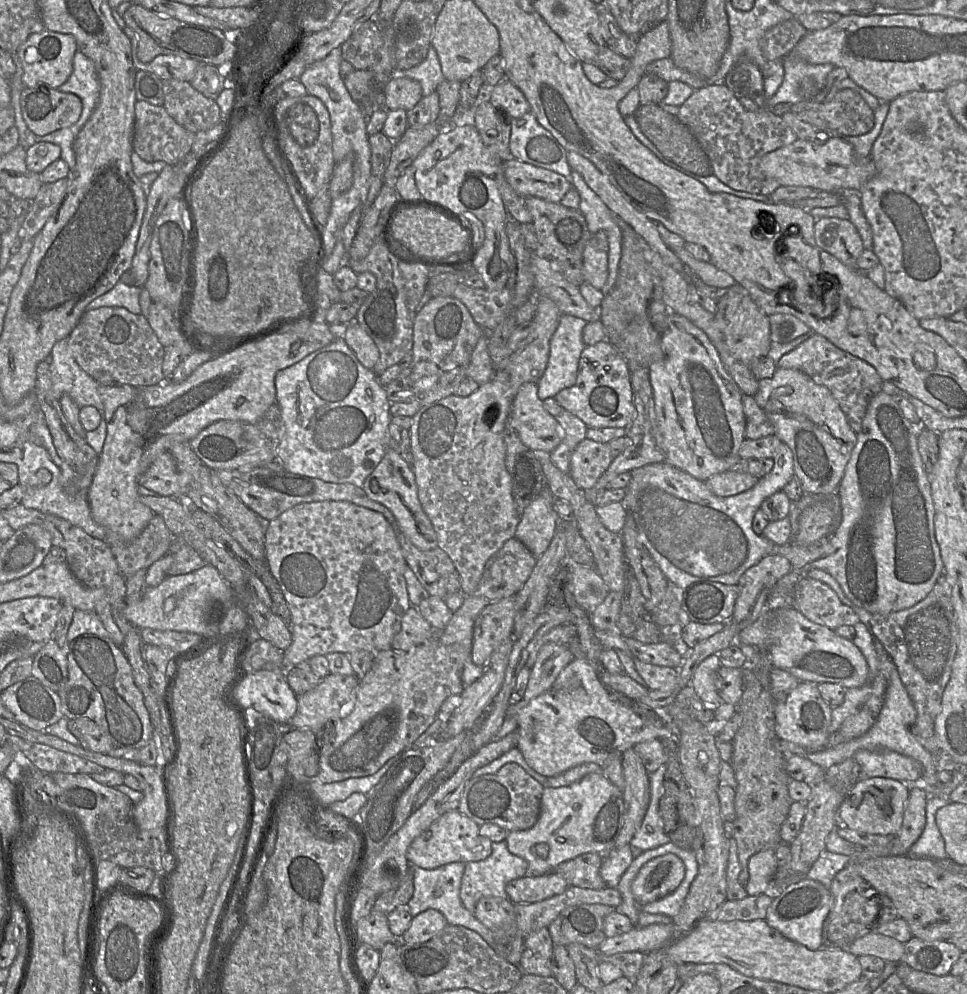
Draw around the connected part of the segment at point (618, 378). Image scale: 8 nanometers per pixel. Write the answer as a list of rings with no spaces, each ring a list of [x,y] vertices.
[[[606,340],[584,347],[579,357],[575,383],[559,391],[553,399],[563,409],[580,419],[587,428],[626,430],[635,417],[627,362]]]

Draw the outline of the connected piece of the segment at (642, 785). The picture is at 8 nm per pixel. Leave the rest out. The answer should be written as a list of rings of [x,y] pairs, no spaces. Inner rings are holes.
[[[634,747],[622,753],[622,770],[626,787],[625,816],[622,830],[616,840],[615,850],[630,844],[639,829],[650,803],[650,774],[646,771]]]

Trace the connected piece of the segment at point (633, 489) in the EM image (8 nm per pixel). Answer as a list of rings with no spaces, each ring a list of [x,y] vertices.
[[[781,443],[774,457],[772,470],[758,479],[749,490],[737,495],[720,497],[687,472],[664,462],[653,463],[630,472],[630,481],[625,488],[622,501],[625,510],[636,526],[639,541],[645,546],[667,580],[680,590],[701,581],[720,582],[727,585],[738,584],[741,576],[765,556],[774,554],[775,544],[765,536],[758,535],[752,528],[753,517],[762,502],[783,491],[785,485],[795,476],[793,455],[790,448]]]

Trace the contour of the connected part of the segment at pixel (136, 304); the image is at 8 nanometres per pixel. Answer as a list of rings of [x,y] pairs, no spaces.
[[[119,280],[110,291],[90,302],[86,311],[100,307],[124,307],[133,314],[141,314],[140,294],[142,288],[126,285]]]

